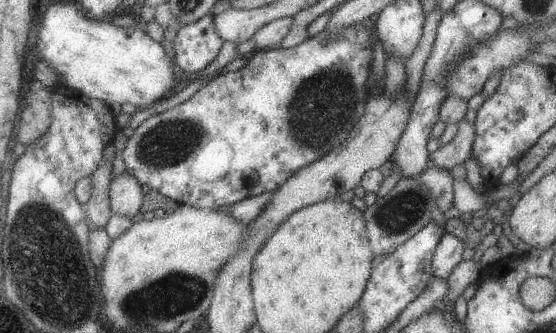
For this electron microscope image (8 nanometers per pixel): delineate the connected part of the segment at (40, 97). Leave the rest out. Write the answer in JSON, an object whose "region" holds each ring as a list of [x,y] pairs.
{"region":[[[42,83],[31,84],[25,108],[21,110],[17,140],[24,146],[34,143],[49,128],[52,110],[51,91]]]}

